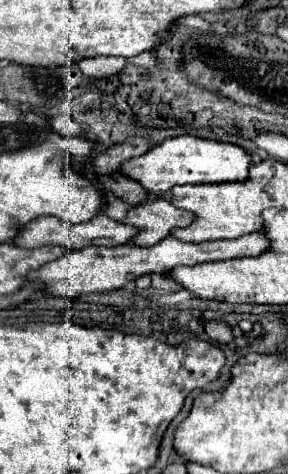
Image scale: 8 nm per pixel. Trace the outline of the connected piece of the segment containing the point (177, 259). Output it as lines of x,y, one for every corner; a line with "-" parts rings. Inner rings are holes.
263,231
241,235
229,241
203,241
203,243
183,243
177,241
177,237
169,235
153,247
139,247
133,243
125,243
119,247
85,247
81,251
69,251
65,253
65,257
51,261
41,269
29,273
29,277
41,279
45,283
47,293
59,297
69,297
73,293
103,293
111,289
121,289
129,285
133,279
147,273
165,275
169,273
169,269
175,269
179,265
197,265
215,259
255,257
265,253
265,249
269,249
269,237
265,237

